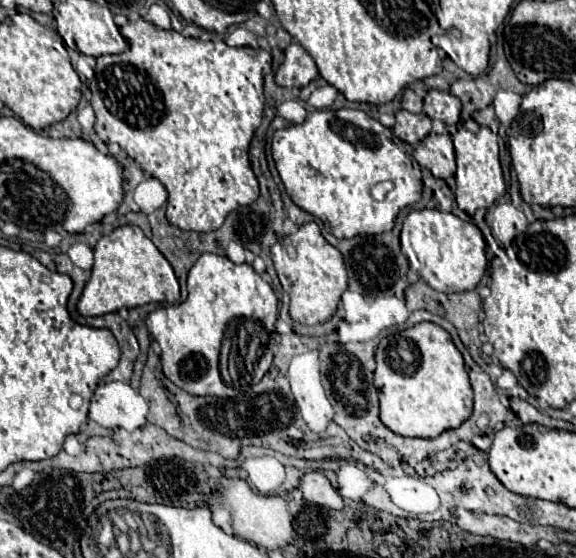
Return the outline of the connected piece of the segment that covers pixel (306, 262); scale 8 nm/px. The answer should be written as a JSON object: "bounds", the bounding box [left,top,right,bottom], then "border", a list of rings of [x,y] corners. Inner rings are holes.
{"bounds":[271,222,347,326],"border":[[[315,222],[299,226],[295,234],[285,236],[271,248],[271,258],[281,286],[291,298],[289,316],[309,326],[327,322],[335,314],[341,294],[347,290],[347,270],[341,252],[321,236],[319,226]],[[289,246],[295,248],[295,256],[289,254]]]}

